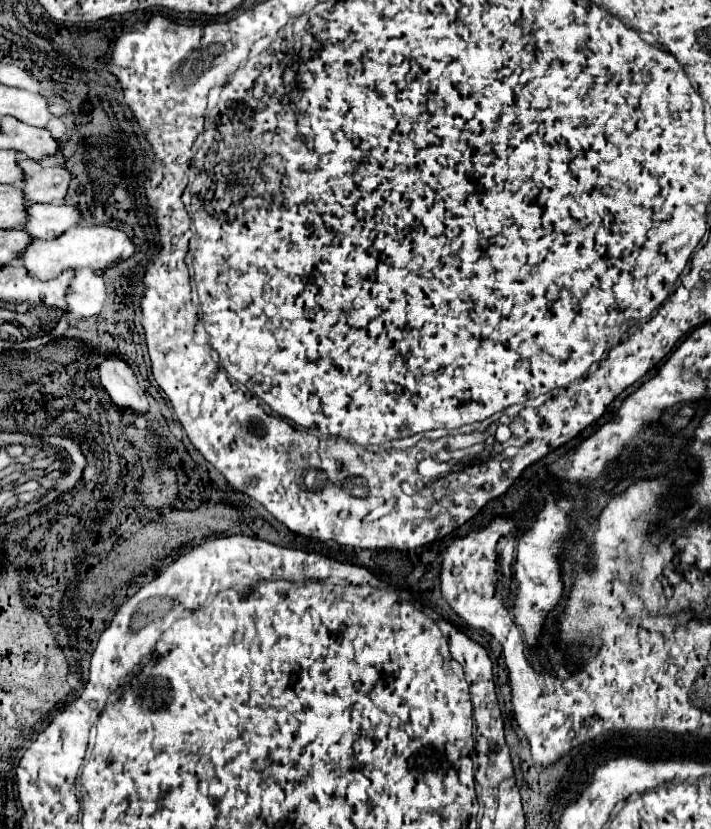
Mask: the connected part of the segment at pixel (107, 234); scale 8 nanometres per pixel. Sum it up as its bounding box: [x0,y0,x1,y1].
[21,225,135,279]

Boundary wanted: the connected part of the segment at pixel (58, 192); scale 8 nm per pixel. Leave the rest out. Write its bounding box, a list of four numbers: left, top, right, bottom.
[21,157,73,203]

